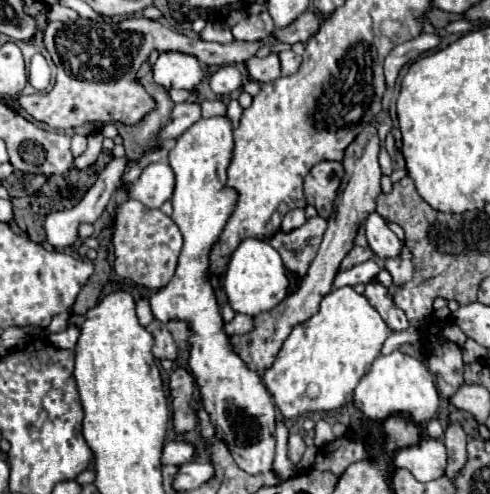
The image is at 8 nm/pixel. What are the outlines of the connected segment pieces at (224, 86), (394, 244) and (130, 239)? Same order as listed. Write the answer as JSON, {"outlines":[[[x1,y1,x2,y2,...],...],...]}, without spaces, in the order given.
{"outlines":[[[220,66,212,76,210,76,210,88,212,92,220,96,228,96,236,90,242,88,242,74,236,66]],[[372,212,366,222,364,222,365,235,368,246,372,247,372,252,380,258,394,258,400,256,402,252,402,242,396,238,396,234,386,226,384,218,376,212]],[[128,198,116,210,114,226,114,272,132,284,146,286,150,290,164,288,176,270,176,262,182,250,182,234,178,226,162,210,150,210,142,202]]]}

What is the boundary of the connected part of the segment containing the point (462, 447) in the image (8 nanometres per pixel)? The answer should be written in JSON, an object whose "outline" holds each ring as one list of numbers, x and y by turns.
{"outline":[[448,424,446,428,446,448,448,448,448,468,446,474,454,478,466,464,466,432,460,424]]}

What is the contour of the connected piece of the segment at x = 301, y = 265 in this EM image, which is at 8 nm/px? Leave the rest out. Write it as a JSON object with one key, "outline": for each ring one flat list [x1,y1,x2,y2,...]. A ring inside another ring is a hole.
{"outline":[[314,216,302,228,296,228,294,232,288,232,288,234,276,232,270,238,270,246,282,256,282,262,290,272,304,276,320,248,326,226,328,224,324,218]]}

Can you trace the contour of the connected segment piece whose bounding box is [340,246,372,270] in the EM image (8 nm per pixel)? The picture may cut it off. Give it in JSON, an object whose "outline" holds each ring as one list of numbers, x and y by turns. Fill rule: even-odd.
{"outline":[[354,246,354,248,346,254,346,258,342,260,340,270,348,270,348,268,352,268,354,264,362,264,362,262,366,262,368,258,372,258,372,254,370,254,370,250,368,250,368,248]]}

